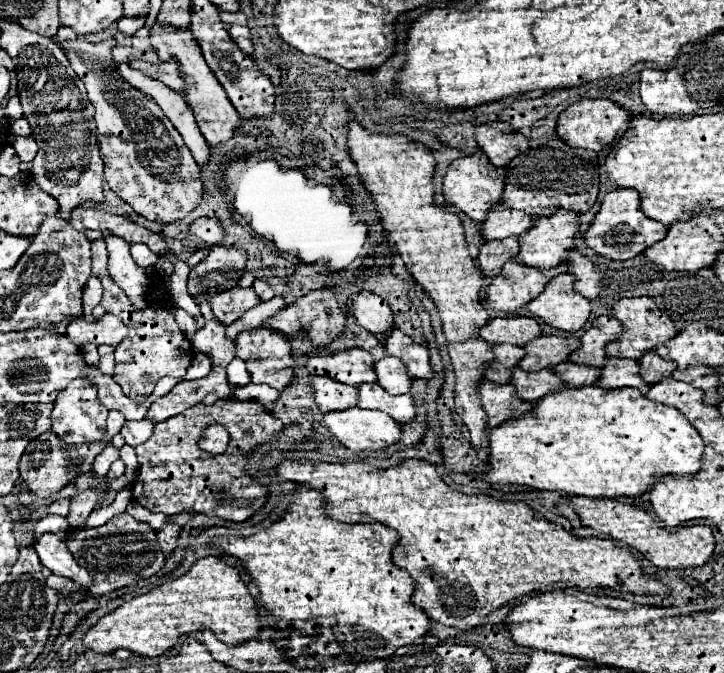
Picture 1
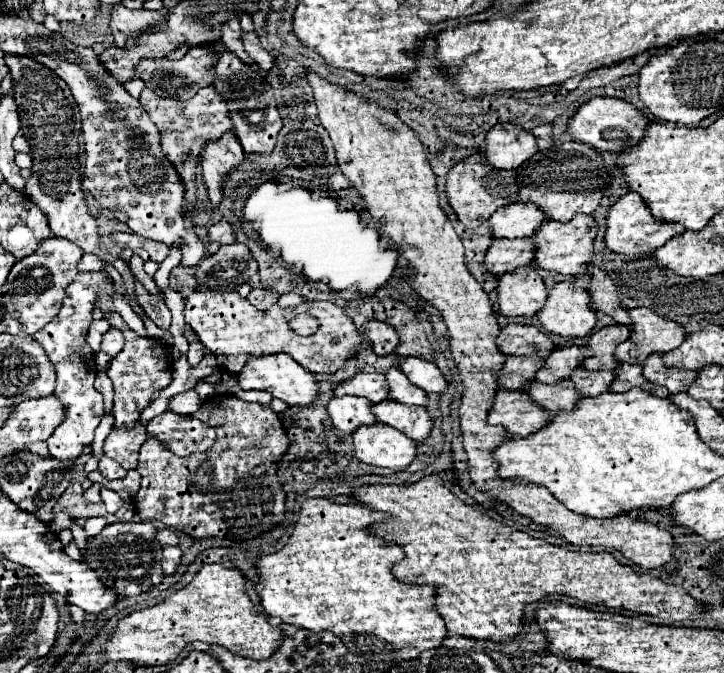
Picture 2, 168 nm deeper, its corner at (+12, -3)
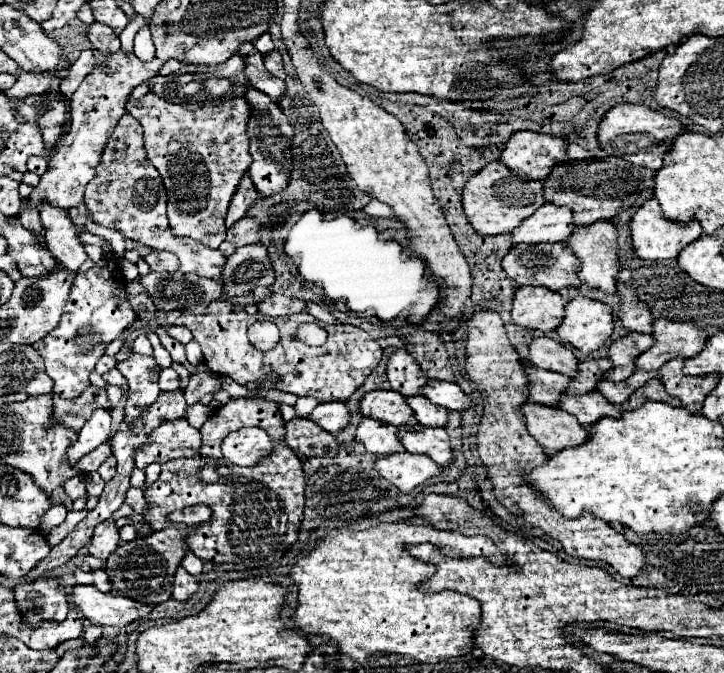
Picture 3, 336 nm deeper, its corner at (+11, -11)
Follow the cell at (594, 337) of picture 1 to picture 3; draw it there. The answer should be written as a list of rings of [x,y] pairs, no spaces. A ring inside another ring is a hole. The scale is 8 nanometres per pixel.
[[[629,333],[621,339],[617,339],[609,349],[609,359],[613,361],[615,369],[609,371],[605,377],[609,381],[625,381],[633,375],[635,359],[637,355],[645,353],[655,343],[653,335],[641,335],[641,333]]]

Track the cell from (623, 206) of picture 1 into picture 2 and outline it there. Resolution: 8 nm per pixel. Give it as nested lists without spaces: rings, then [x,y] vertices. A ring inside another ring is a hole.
[[[630,191],[630,193],[622,195],[614,205],[608,207],[604,243],[610,251],[614,251],[618,255],[646,255],[646,253],[656,251],[668,239],[672,239],[674,235],[678,235],[682,231],[684,231],[684,227],[680,227],[680,225],[672,225],[672,223],[664,223],[664,221],[654,219],[650,215],[644,199],[638,193]]]

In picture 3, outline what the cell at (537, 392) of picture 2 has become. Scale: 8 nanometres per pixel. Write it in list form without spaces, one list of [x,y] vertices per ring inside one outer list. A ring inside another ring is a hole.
[[[599,391],[587,395],[563,395],[559,405],[567,413],[575,415],[583,427],[589,427],[591,423],[603,417],[621,417],[625,411],[623,405],[609,403]]]

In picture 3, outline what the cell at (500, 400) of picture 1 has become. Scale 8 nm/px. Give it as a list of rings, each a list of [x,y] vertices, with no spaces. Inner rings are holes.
[[[525,403],[521,411],[527,417],[529,433],[541,447],[545,447],[549,455],[555,455],[567,447],[581,445],[589,439],[587,429],[581,427],[573,415],[559,407]]]

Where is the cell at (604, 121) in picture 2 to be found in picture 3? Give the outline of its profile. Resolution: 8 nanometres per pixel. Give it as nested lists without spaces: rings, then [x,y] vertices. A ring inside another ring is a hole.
[[[621,103],[609,109],[599,123],[599,143],[607,155],[613,157],[629,157],[637,167],[661,169],[665,153],[671,149],[673,139],[681,135],[683,125],[673,115],[663,115],[659,111],[649,109],[643,103]]]

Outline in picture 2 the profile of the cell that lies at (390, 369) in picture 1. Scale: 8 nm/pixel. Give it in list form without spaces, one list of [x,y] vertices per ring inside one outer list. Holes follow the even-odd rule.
[[[390,367],[386,371],[386,383],[390,387],[390,391],[388,391],[390,399],[394,399],[398,403],[404,403],[404,405],[426,407],[426,403],[428,403],[426,391],[422,391],[420,387],[414,387],[398,367]]]

